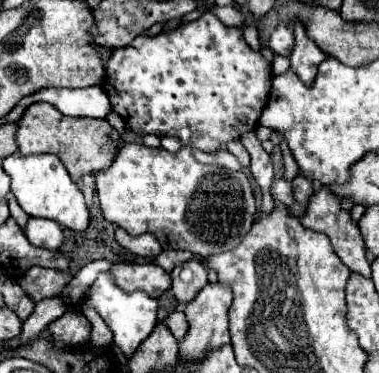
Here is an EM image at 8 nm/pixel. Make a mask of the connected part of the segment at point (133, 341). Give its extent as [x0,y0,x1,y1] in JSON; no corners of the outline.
[82,271,156,357]

